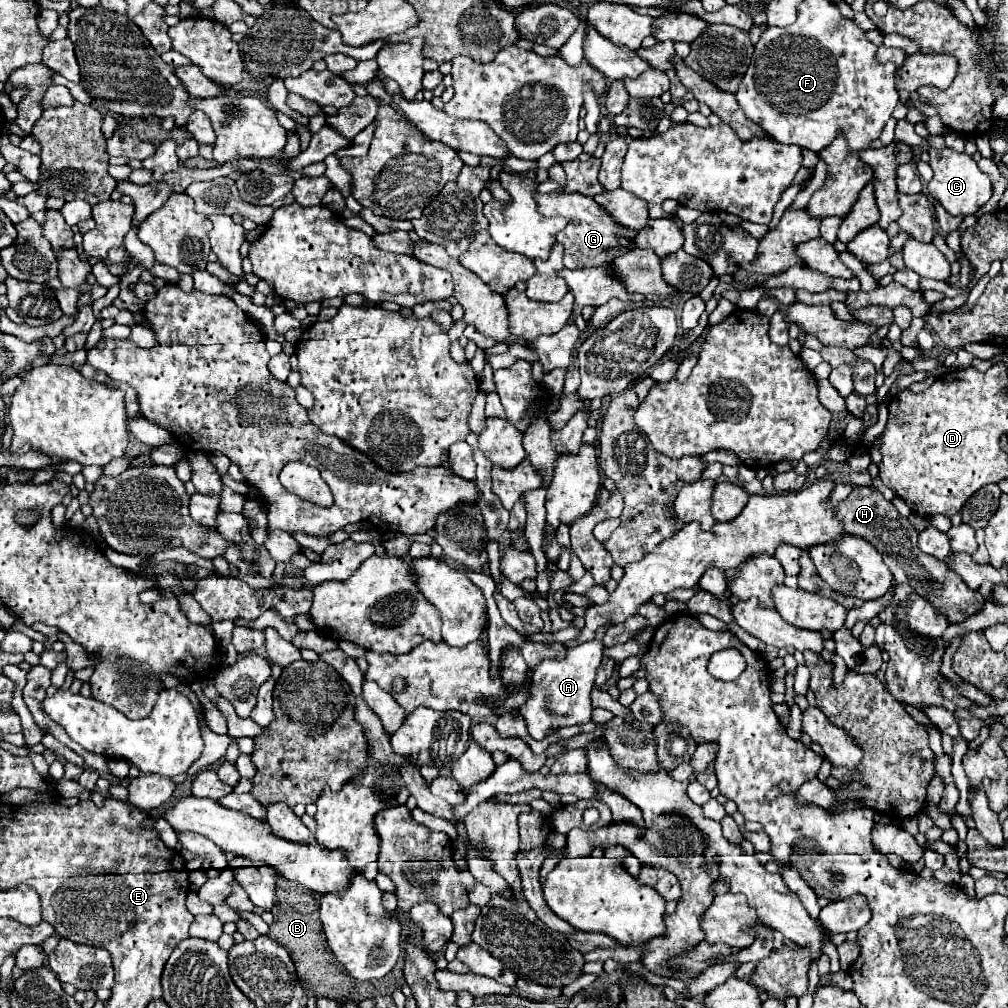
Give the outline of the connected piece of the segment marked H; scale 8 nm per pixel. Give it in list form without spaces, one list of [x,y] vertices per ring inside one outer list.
[[[855,486],[853,492],[837,506],[837,518],[843,522],[845,530],[853,536],[865,538],[869,544],[873,544],[881,554],[883,562],[889,566],[889,570],[895,576],[895,582],[907,582],[911,588],[929,600],[933,608],[937,608],[951,624],[963,622],[969,616],[983,610],[983,596],[979,592],[973,592],[967,588],[967,584],[951,572],[945,562],[935,560],[929,554],[923,554],[917,546],[917,532],[911,528],[909,520],[903,518],[895,506],[883,498],[883,494],[875,486]]]

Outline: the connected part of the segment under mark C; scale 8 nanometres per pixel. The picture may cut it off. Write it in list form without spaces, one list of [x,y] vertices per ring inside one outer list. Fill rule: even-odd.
[[[951,148],[945,150],[929,150],[931,152],[931,168],[933,178],[927,184],[927,194],[933,196],[949,214],[969,216],[975,214],[989,198],[991,198],[991,180],[977,168],[977,162],[965,152],[955,152]]]

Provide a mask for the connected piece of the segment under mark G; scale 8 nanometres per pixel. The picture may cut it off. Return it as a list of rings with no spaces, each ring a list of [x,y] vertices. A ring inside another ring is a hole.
[[[535,190],[533,198],[537,200],[537,212],[541,212],[543,216],[565,216],[569,220],[569,224],[557,234],[557,242],[563,244],[563,248],[565,248],[565,258],[563,258],[565,268],[601,266],[613,254],[617,256],[617,250],[619,250],[617,234],[629,236],[629,238],[633,238],[637,234],[633,230],[613,224],[613,220],[607,216],[607,212],[601,206],[597,206],[597,202],[593,198],[587,198],[583,194],[575,194],[575,192],[573,194],[565,194],[565,192],[539,194]]]

